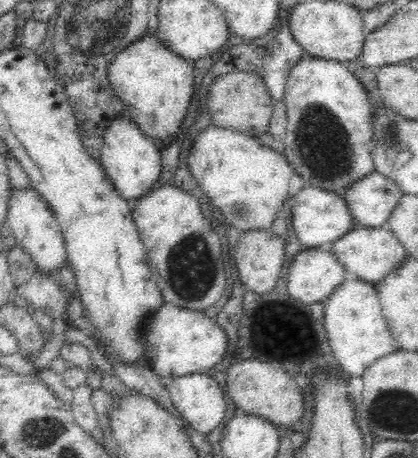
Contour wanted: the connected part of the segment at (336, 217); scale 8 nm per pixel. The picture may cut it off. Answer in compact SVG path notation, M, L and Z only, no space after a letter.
M306 184L291 200L293 200L291 206L293 230L303 247L328 249L339 236L347 234L356 224L343 196L340 197L336 192L326 188Z

